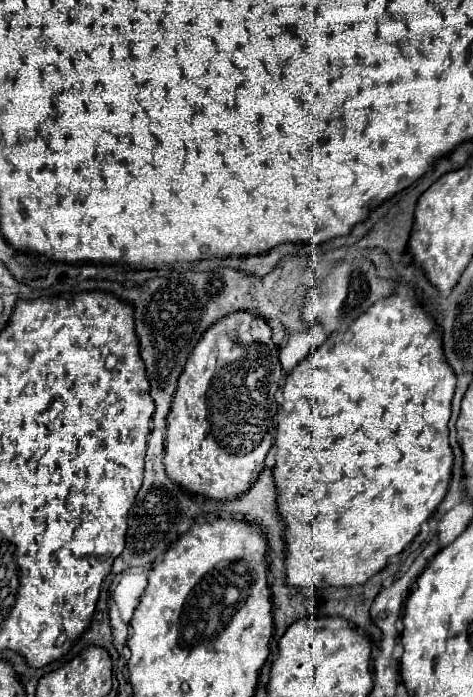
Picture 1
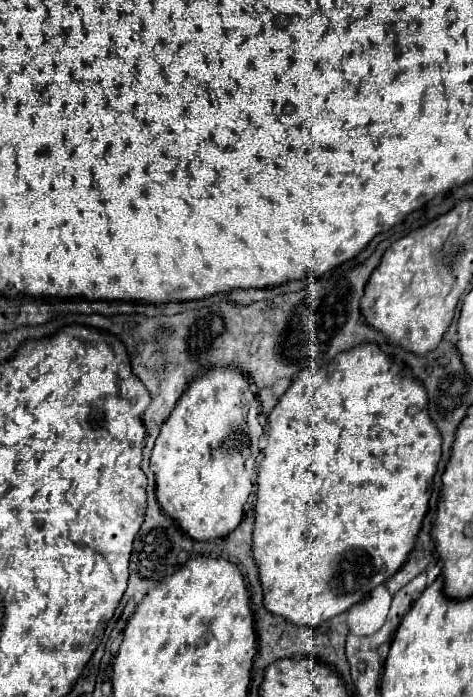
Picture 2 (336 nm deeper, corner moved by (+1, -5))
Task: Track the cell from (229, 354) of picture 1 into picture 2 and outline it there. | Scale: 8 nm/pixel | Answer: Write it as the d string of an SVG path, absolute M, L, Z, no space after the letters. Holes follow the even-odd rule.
M215 366L201 378L195 378L179 398L175 410L161 426L161 434L153 446L151 470L157 484L157 502L175 518L193 540L215 540L227 536L243 520L243 508L253 484L253 462L259 456L261 404L251 392L249 376L237 366Z

